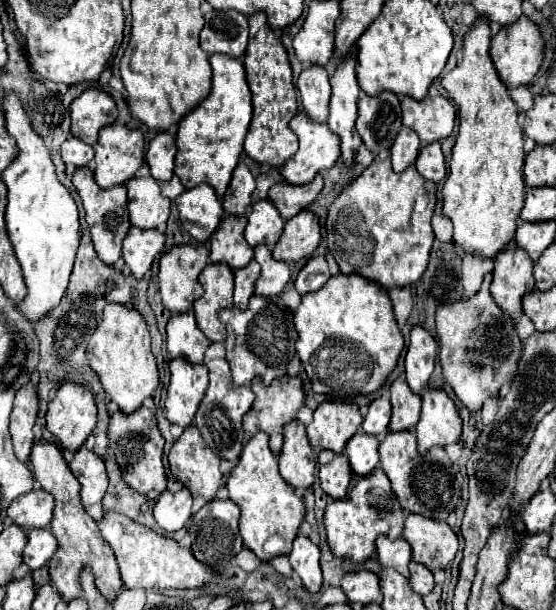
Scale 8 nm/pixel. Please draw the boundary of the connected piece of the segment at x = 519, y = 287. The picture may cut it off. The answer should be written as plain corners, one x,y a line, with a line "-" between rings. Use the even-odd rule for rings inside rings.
511,245
495,255
491,295
507,311
507,317
517,321
523,295
535,289
533,259
519,247

